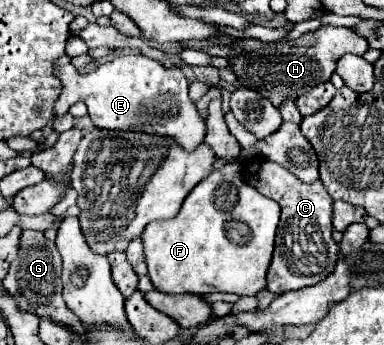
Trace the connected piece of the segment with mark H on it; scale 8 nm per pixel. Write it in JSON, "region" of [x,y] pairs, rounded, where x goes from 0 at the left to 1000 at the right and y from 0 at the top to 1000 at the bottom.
{"region":[[[833,72],[818,90],[792,96],[766,119],[740,125],[682,125],[672,113],[615,113],[609,142],[625,142],[620,159],[599,159],[594,183],[625,246],[641,258],[672,264],[682,281],[708,293],[708,304],[734,304],[750,287],[771,287],[802,270],[813,252],[859,235],[859,217],[875,200],[875,183],[891,159],[948,159],[958,148],[958,119],[938,107],[911,78]]]}

